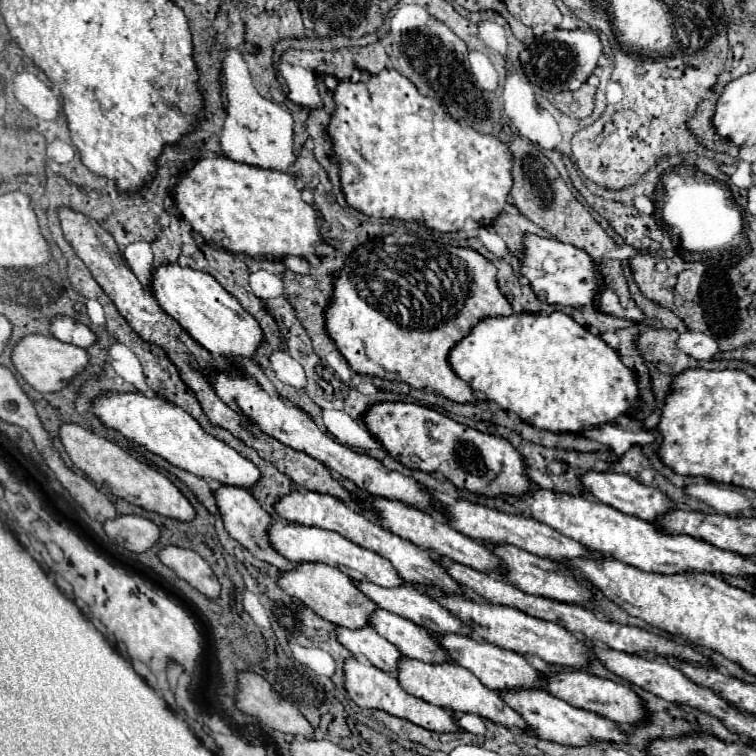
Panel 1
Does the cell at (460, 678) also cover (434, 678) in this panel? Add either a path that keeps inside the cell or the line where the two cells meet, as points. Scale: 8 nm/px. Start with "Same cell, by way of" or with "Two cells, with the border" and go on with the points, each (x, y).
Same cell, by way of (435, 675)

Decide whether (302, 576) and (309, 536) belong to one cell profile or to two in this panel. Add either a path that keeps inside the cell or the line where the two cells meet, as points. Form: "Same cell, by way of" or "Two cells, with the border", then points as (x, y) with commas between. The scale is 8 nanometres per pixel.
Two cells, with the border (297, 564), (329, 565), (329, 567), (339, 569), (339, 571), (342, 571), (353, 581), (357, 582)

